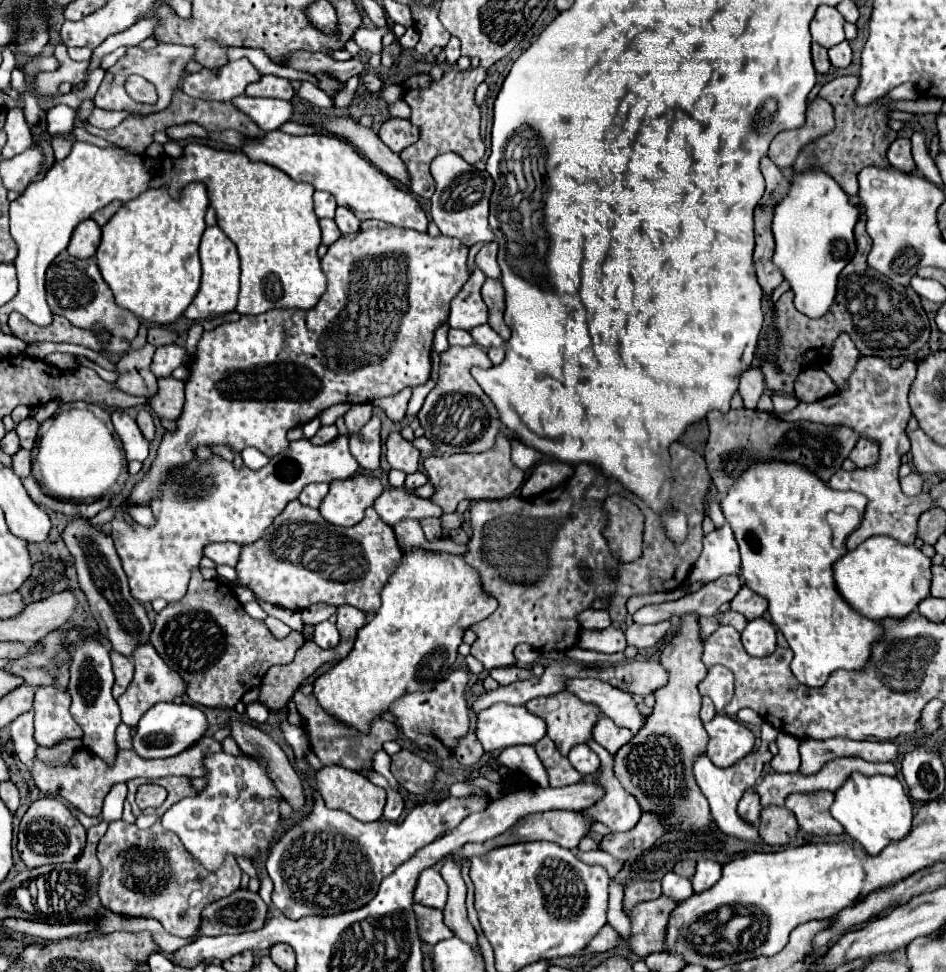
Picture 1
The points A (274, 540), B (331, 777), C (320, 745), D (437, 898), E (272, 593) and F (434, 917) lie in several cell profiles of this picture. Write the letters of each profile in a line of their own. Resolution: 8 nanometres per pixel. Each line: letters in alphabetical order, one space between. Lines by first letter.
A E
B
C
D
F

